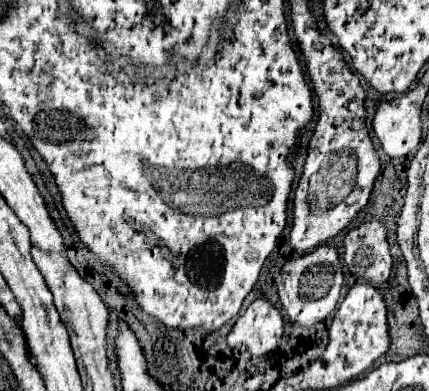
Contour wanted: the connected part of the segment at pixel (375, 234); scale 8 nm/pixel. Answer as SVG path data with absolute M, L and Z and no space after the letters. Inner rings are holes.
M372 219L348 231L344 237L344 263L350 273L368 283L386 283L392 269L386 229L380 221Z

